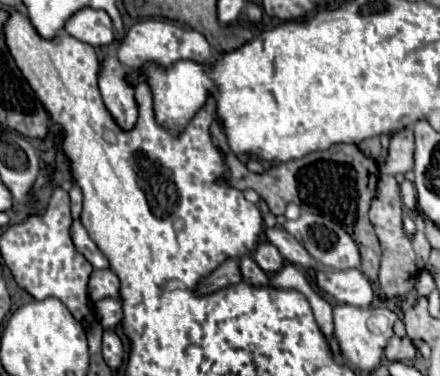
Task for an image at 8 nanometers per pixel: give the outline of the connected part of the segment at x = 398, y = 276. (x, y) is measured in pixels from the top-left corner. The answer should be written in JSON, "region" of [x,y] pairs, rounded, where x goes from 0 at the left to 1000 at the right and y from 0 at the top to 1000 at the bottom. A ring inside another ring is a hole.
{"region":[[[866,465],[861,471],[857,519],[843,540],[839,577],[843,577],[843,593],[852,604],[857,630],[866,641],[866,657],[870,657],[870,689],[866,689],[866,715],[861,715],[866,785],[875,785],[875,790],[916,790],[939,763],[939,731],[948,726],[948,705],[943,705],[943,673],[939,673],[934,641],[925,636],[925,625],[916,614],[911,503],[907,503],[907,487],[898,481],[893,465]]]}

